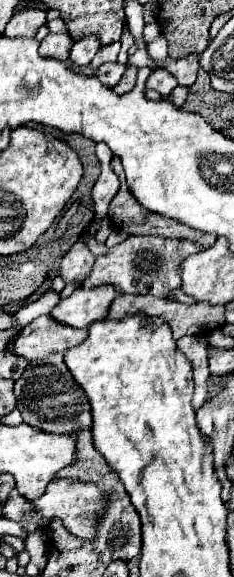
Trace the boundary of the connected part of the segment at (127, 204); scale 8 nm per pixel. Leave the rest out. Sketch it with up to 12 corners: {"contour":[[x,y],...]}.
{"contour":[[118,157],[112,169],[120,191],[108,217],[128,235],[184,237],[204,249],[212,233],[148,213],[130,193]]}

